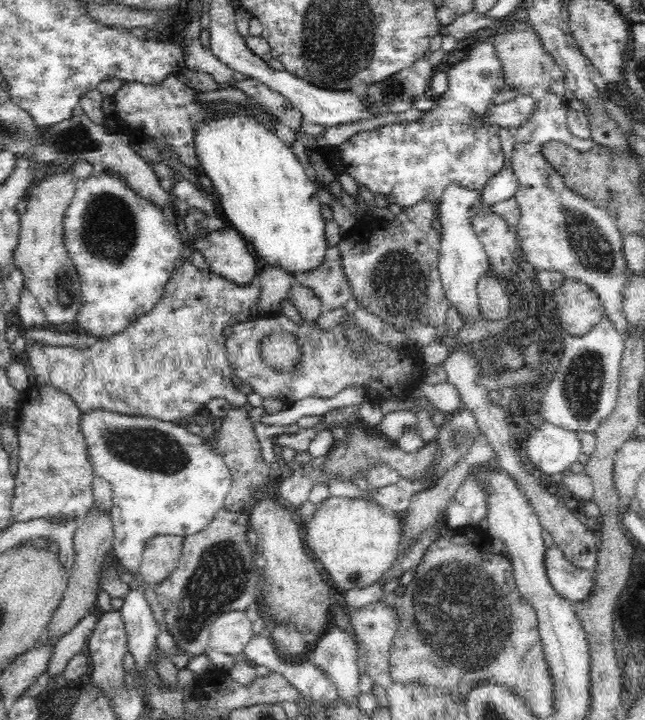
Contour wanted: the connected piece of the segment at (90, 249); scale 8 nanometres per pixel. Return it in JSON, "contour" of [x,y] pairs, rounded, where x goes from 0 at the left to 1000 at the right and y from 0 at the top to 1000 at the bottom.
{"contour":[[[143,242],[133,250],[118,251],[116,260],[98,303],[98,339],[122,382],[127,418],[115,447],[135,460],[133,465],[169,468],[242,425],[284,351],[284,339],[262,297],[231,278],[217,275],[181,242]]]}

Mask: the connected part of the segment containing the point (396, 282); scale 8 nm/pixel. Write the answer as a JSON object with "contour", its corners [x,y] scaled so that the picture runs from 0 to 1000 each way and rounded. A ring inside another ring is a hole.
{"contour":[[[654,279],[626,289],[620,297],[614,297],[608,308],[605,306],[553,308],[552,314],[533,326],[533,333],[527,332],[522,339],[530,357],[530,374],[544,400],[543,411],[558,421],[557,428],[567,428],[619,458],[629,460],[629,456],[637,456],[639,447],[647,444],[684,460],[691,447],[691,433],[699,419],[691,413],[681,381],[679,349],[684,324],[681,315],[670,317],[670,311],[678,307],[676,294],[678,285],[670,279]]]}

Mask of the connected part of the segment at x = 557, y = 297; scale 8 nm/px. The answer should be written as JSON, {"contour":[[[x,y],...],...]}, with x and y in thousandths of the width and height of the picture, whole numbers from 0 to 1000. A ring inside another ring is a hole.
{"contour":[[[874,390],[859,404],[859,417],[871,458],[881,464],[902,467],[915,461],[938,438],[929,408],[899,390]]]}

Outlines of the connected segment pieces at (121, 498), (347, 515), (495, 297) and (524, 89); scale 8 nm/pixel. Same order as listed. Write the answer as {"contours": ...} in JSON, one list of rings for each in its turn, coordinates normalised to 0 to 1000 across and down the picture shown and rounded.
{"contours":[[[[146,568],[127,574],[124,599],[133,610],[136,635],[146,660],[166,668],[175,678],[171,717],[175,725],[174,771],[189,792],[197,790],[205,801],[216,797],[219,774],[229,750],[239,744],[291,744],[313,739],[347,704],[350,689],[361,672],[358,653],[316,608],[295,603],[285,592],[226,578],[195,578],[169,569]]],[[[513,689],[495,700],[485,717],[473,725],[473,754],[499,782],[526,825],[583,810],[619,772],[625,736],[620,721],[581,697]]],[[[757,379],[741,389],[740,399],[746,436],[758,444],[784,443],[789,438],[794,406]]],[[[812,28],[797,31],[794,39],[781,39],[763,57],[769,75],[777,83],[778,104],[781,104],[786,124],[797,125],[803,132],[826,133],[843,129],[851,122],[860,86],[856,76],[845,69],[829,40],[822,38],[819,31]]]]}

